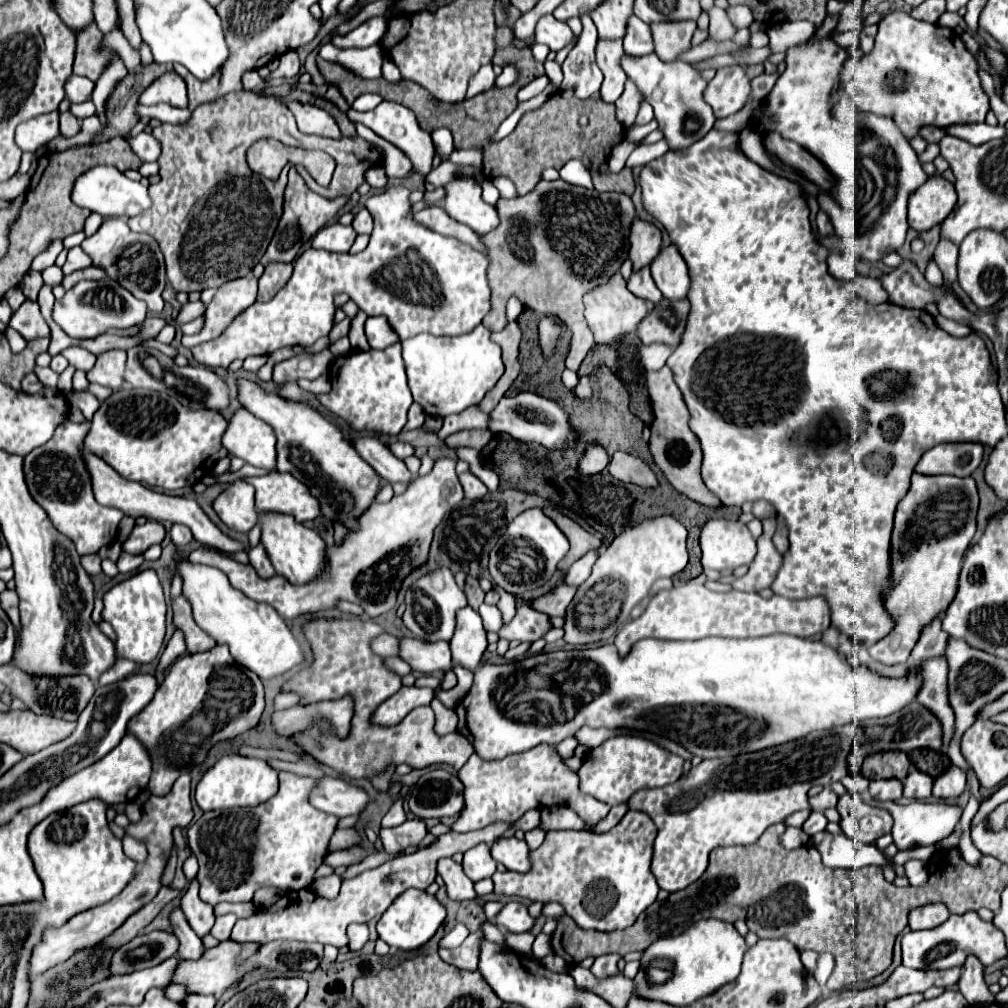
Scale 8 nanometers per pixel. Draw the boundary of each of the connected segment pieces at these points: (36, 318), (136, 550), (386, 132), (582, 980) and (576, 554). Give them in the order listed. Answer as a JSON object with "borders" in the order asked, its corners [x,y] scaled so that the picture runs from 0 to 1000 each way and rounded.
{"borders":[[[[24,299],[20,307],[12,313],[10,320],[12,326],[16,326],[24,336],[36,336],[36,334],[50,334],[50,324],[46,316],[40,311],[40,305],[36,299]]],[[[145,517],[143,521],[135,521],[133,527],[129,529],[127,537],[121,541],[121,545],[125,549],[131,551],[141,551],[149,541],[153,539],[161,539],[163,535],[163,521],[157,517]]],[[[379,100],[369,110],[363,110],[363,112],[353,114],[353,110],[348,107],[343,110],[343,114],[349,120],[357,118],[357,122],[361,122],[363,126],[367,126],[375,136],[387,140],[391,146],[395,146],[397,150],[401,150],[409,158],[409,162],[411,162],[411,166],[415,168],[417,174],[425,174],[429,170],[429,156],[432,155],[432,147],[428,133],[423,132],[421,128],[417,128],[417,124],[413,120],[413,114],[405,106],[401,106],[397,102],[391,102],[391,100]]],[[[571,957],[571,959],[565,959],[565,961],[563,961],[563,967],[569,971],[569,975],[571,975],[573,979],[585,981],[585,961]]],[[[540,503],[540,509],[556,523],[556,527],[563,533],[563,537],[565,537],[565,545],[563,545],[563,549],[562,549],[562,553],[554,559],[554,564],[556,566],[563,566],[563,563],[571,557],[571,555],[575,555],[575,551],[579,551],[579,547],[585,547],[587,543],[593,543],[595,541],[595,537],[587,531],[587,529],[583,529],[581,525],[577,525],[571,517],[567,517],[565,513],[562,513],[562,511],[558,511],[554,505],[550,505],[550,503]]]]}

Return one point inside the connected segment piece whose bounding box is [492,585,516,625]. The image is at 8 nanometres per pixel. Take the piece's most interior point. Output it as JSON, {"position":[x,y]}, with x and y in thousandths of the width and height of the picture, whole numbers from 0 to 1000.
{"position":[502,599]}

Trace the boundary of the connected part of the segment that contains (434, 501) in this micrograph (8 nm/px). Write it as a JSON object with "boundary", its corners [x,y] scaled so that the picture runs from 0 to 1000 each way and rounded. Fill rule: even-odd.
{"boundary":[[[435,455],[431,459],[431,465],[423,473],[413,473],[399,491],[391,491],[385,499],[371,497],[357,511],[355,523],[345,527],[337,541],[323,543],[321,566],[302,580],[290,580],[278,570],[258,574],[248,561],[236,559],[216,547],[208,547],[202,543],[190,547],[187,555],[222,566],[230,582],[238,584],[248,594],[264,596],[282,614],[327,604],[333,600],[335,594],[355,598],[365,612],[375,612],[393,602],[397,574],[401,574],[401,570],[405,570],[411,563],[423,559],[429,539],[429,527],[435,523],[437,515],[440,515],[440,511],[460,495],[460,487],[456,483],[450,463],[450,455]]]}

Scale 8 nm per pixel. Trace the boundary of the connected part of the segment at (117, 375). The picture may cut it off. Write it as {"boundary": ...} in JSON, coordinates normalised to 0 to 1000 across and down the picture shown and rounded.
{"boundary":[[[109,346],[103,348],[95,354],[95,362],[87,368],[87,378],[111,384],[113,388],[123,382],[121,376],[121,364],[123,364],[125,348],[119,346]]]}

